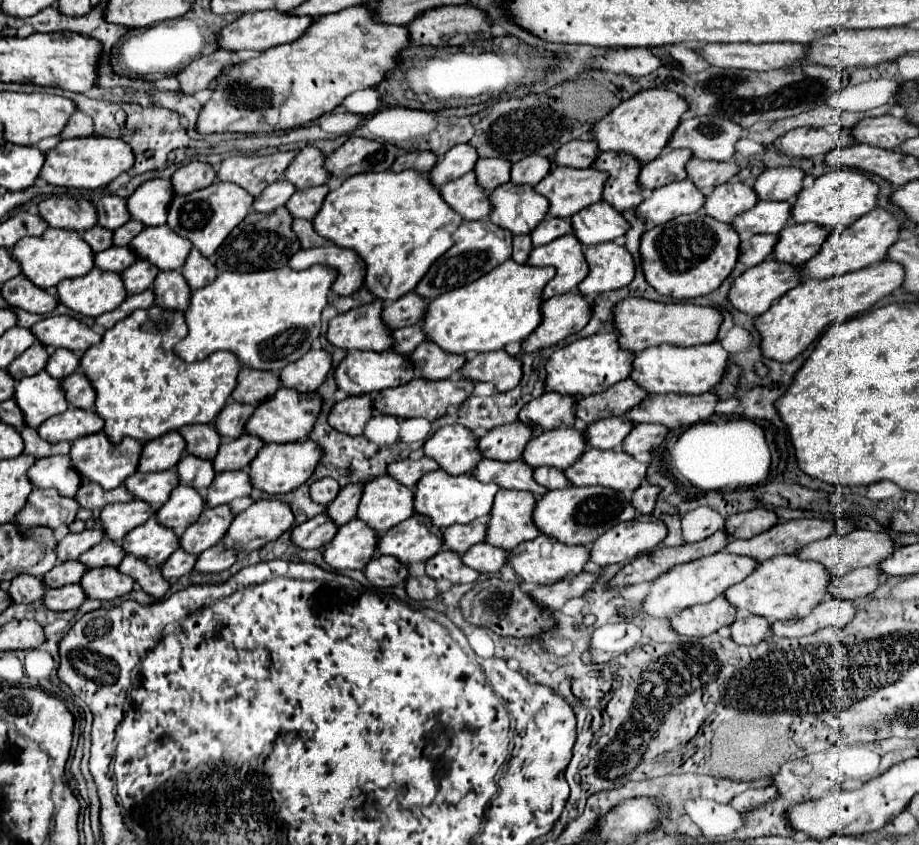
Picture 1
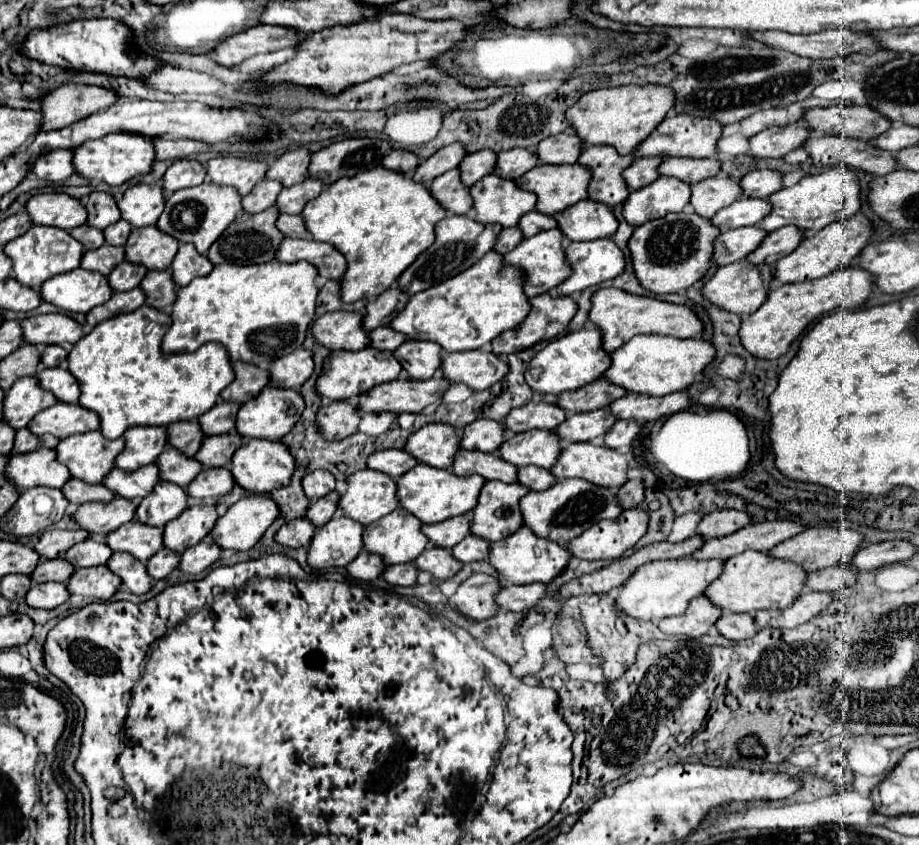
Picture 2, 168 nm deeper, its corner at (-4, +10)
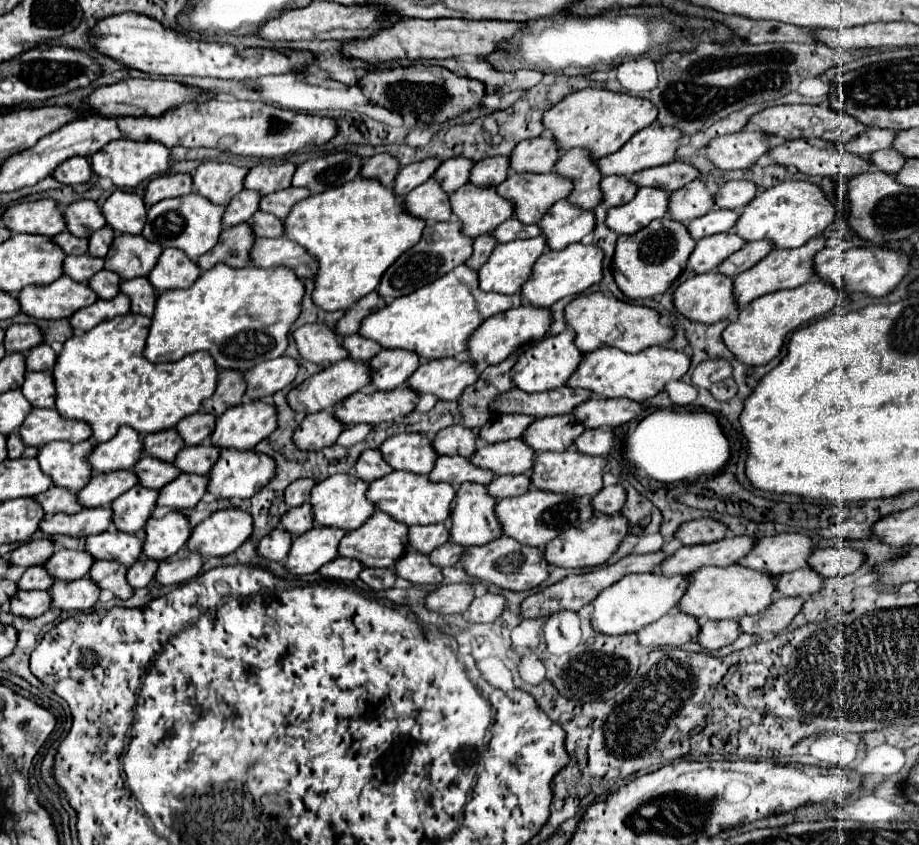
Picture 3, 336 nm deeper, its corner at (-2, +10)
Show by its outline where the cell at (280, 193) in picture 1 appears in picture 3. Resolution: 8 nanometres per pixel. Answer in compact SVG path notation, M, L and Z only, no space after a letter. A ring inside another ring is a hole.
M241 191L239 195L235 195L223 215L223 225L231 227L231 225L239 225L245 223L253 217L253 213L259 211L259 201L261 201L261 193L255 191Z

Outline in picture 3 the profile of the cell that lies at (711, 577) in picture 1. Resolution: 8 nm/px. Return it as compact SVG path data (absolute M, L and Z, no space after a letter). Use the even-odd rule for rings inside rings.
M651 571L651 573L631 573L617 581L615 585L603 589L599 597L593 601L593 615L591 623L597 631L607 633L607 635L619 635L619 633L633 633L643 629L645 625L657 621L671 609L675 609L685 595L689 587L689 575L673 575L667 577L663 573Z

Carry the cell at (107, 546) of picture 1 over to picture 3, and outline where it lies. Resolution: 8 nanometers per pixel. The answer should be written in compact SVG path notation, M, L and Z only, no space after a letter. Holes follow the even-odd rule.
M59 549L53 553L53 557L45 563L47 571L51 571L51 575L55 575L57 579L63 581L75 581L81 579L89 573L91 565L93 565L93 557L89 557L89 553L85 551L73 551L73 549Z

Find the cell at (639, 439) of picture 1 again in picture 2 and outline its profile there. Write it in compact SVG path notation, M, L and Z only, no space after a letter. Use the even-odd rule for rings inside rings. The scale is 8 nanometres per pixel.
M615 421L615 425L609 429L609 433L605 433L603 445L609 449L628 447L632 450L633 439L639 437L639 431L641 431L641 425L635 421Z

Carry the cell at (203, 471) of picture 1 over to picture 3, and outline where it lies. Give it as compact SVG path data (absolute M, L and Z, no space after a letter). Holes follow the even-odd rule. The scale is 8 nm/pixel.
M143 455L139 459L139 465L135 465L135 473L139 473L139 483L151 489L161 489L163 485L181 475L181 471L175 469L173 463L159 461L149 455Z

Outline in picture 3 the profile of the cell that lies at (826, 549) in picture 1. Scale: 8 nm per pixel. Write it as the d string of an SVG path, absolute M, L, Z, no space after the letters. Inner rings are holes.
M779 533L773 537L761 537L755 549L737 563L777 577L809 567L809 557L815 549L817 547L811 537L803 533Z

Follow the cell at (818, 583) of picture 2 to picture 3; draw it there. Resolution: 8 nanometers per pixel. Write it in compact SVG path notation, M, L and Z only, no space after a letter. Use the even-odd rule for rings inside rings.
M807 567L807 569L797 569L797 571L775 577L775 585L776 591L773 594L775 598L780 598L780 593L787 597L807 597L823 589L825 579L823 575Z

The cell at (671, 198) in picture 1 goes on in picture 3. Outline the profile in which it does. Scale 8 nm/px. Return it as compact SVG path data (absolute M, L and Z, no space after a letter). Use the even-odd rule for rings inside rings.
M641 187L637 195L619 207L607 211L607 227L619 235L631 235L647 227L653 219L669 211L669 193L659 187Z

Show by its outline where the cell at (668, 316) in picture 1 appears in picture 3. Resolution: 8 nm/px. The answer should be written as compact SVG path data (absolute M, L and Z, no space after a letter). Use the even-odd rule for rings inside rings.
M601 291L575 297L571 305L565 307L565 317L567 317L567 325L571 325L571 329L577 333L575 341L583 353L595 351L601 345L619 347L621 351L627 353L639 353L653 345L665 345L675 337L675 329L671 325L663 325L659 321L661 315L655 309L625 303Z

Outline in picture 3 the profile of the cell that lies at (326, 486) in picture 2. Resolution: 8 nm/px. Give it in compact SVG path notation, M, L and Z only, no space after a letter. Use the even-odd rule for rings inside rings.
M297 479L285 489L285 501L289 507L299 507L309 499L311 489L317 485L315 479Z

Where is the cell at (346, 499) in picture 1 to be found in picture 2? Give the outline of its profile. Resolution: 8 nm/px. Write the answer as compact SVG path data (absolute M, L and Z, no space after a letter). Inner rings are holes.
M337 491L327 493L325 497L321 497L321 499L317 499L315 503L309 505L309 509L305 511L305 517L315 527L323 527L333 517L333 513L337 511L337 499L339 499L339 493Z

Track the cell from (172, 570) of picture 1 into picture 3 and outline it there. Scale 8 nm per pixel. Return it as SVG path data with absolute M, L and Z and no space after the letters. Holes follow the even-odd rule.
M141 557L139 561L135 561L135 565L131 565L131 569L129 569L129 573L127 573L129 585L135 587L135 589L147 587L147 585L153 581L153 577L155 577L157 567L159 567L159 561Z

